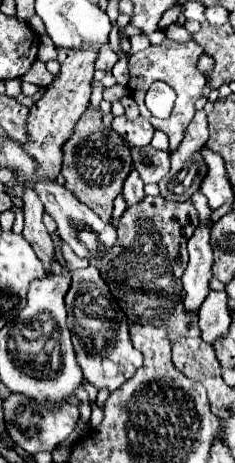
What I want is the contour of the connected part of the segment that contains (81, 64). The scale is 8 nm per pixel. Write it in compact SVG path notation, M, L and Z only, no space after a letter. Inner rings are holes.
M62 49L58 51L58 61L60 61L60 73L56 79L44 87L44 95L30 107L30 121L28 121L28 131L30 131L30 143L24 145L24 149L40 163L42 173L48 177L56 177L60 167L62 167L62 145L70 139L74 133L74 125L82 117L82 113L88 107L90 101L90 81L94 77L94 61L96 61L98 49L86 49L86 51L68 51Z

